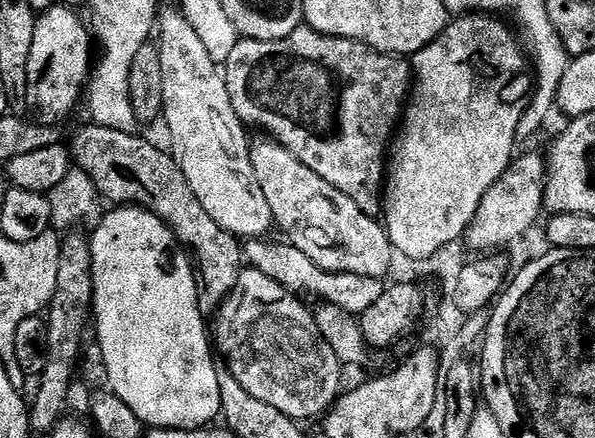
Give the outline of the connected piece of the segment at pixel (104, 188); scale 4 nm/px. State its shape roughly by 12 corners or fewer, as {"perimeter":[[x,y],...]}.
{"perimeter":[[93,121],[68,143],[103,200],[170,226],[213,316],[244,269],[169,150]]}

